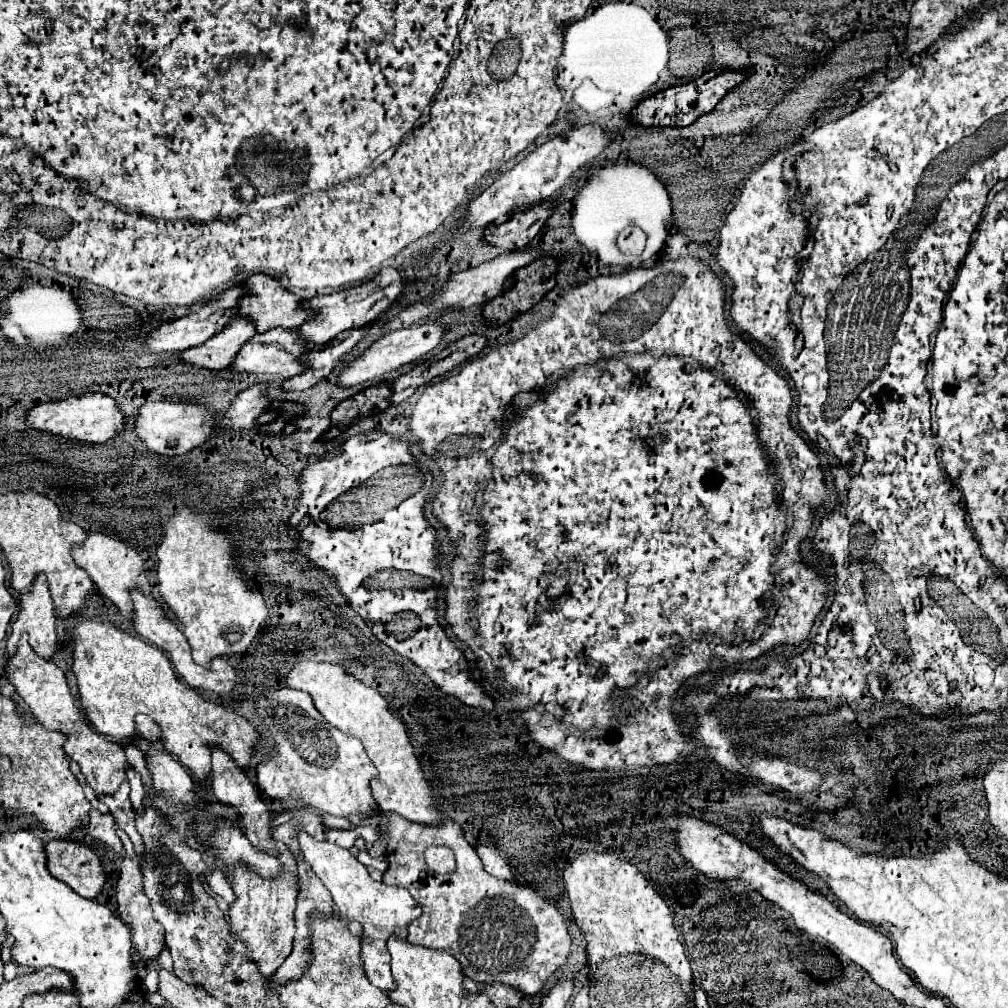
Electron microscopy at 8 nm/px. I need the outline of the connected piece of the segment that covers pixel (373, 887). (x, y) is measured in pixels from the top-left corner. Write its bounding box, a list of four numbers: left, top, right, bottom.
[299,834,421,992]

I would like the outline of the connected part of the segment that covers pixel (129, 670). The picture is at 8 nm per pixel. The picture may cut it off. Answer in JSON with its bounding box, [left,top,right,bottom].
[73,618,259,782]

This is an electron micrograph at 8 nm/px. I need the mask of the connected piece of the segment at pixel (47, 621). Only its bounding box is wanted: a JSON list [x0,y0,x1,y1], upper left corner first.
[7,574,57,660]

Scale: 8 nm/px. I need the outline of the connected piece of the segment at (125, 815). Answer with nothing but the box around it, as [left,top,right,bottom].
[101,782,145,858]

